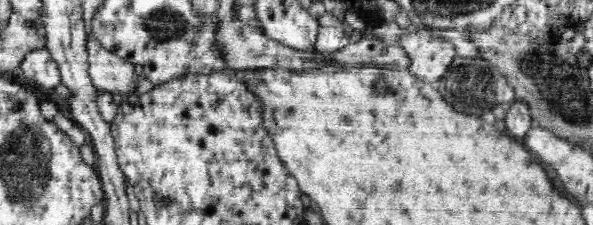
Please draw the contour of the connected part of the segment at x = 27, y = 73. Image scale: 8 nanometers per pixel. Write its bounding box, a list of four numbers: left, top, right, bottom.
[17,46,61,90]

